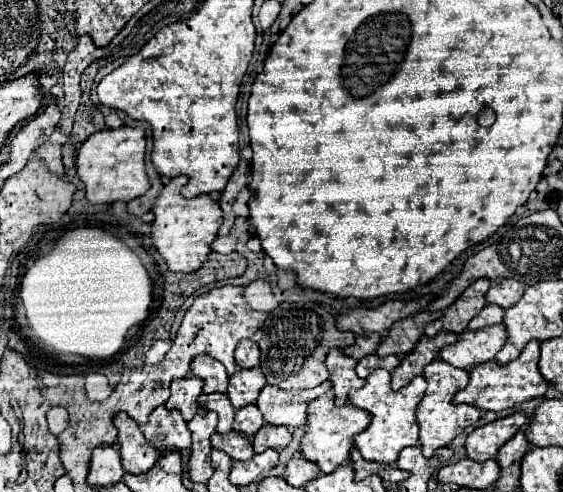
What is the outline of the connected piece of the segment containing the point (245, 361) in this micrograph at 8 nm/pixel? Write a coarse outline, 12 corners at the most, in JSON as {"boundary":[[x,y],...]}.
{"boundary":[[243,339],[235,349],[239,367],[259,365],[259,345]]}

